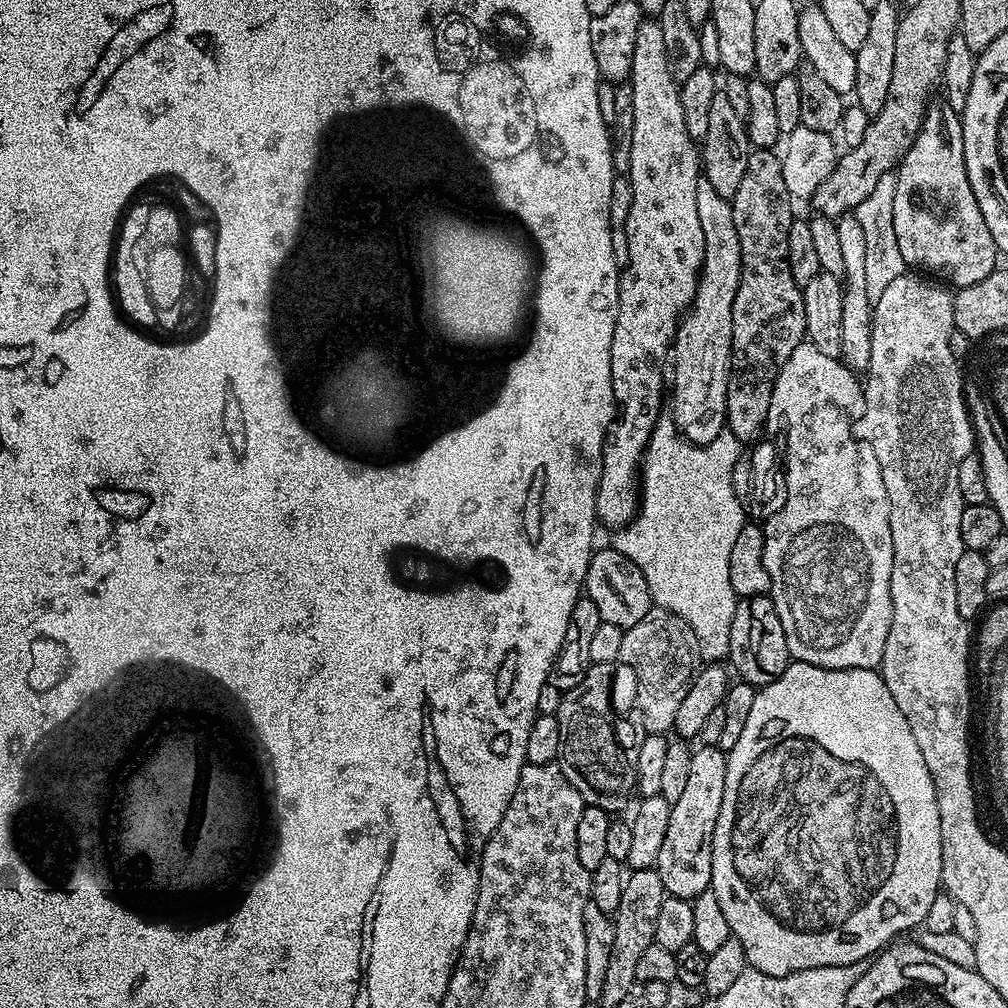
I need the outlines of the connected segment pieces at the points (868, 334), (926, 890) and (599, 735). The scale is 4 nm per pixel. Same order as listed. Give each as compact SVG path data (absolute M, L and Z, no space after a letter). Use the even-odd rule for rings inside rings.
M854 214L841 216L836 221L842 249L844 275L844 305L842 306L842 350L839 359L853 370L867 369L870 362L870 338L872 337L872 309L874 301L866 294L866 238L862 225Z
M797 660L789 663L787 670L774 678L774 682L763 685L757 691L754 698L754 706L750 706L750 715L746 718L746 726L742 729L742 735L738 742L726 754L728 765L726 766L726 790L722 794L722 810L718 810L718 822L714 826L714 842L712 843L712 886L711 892L718 903L722 905L722 914L726 914L726 922L730 922L732 939L742 942L742 950L746 950L748 967L756 968L762 974L771 976L785 976L794 974L798 970L810 970L818 966L846 966L847 964L859 964L875 957L877 953L893 943L903 932L911 928L920 928L926 918L926 910L934 903L934 898L942 892L942 826L938 822L938 798L934 790L934 782L930 770L926 770L926 758L922 758L922 750L918 750L918 742L914 742L914 734L910 730L910 722L906 722L906 714L898 710L898 702L890 698L890 690L886 690L886 682L881 678L879 671L871 668L823 668L822 666L810 666L806 662Z
M592 664L582 682L560 697L555 718L560 731L558 763L570 786L582 794L585 805L616 814L628 804L636 792L636 763L638 762L637 725L623 720L612 709L613 665Z

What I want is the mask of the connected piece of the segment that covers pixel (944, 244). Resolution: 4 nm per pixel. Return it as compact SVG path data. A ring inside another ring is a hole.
M946 102L936 103L927 105L920 133L898 165L894 235L898 237L898 251L909 269L941 276L936 278L959 290L982 282L982 278L996 271L998 253L990 226L986 226L974 190L970 190L960 117Z

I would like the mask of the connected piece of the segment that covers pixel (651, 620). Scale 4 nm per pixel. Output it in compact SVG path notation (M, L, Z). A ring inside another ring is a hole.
M653 606L642 622L624 629L619 663L629 664L636 675L636 704L640 707L639 723L642 728L644 723L643 731L648 734L671 733L674 714L678 714L678 706L690 690L698 664L694 655L694 637L686 622L673 612Z

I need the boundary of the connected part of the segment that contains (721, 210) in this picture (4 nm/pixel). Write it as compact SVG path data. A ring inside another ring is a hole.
M701 178L698 182L698 219L702 222L704 261L700 267L700 281L670 349L670 415L684 439L692 444L708 444L726 428L726 390L732 369L732 323L734 322L734 294L738 294L738 282L742 274L742 250L738 242L738 230L734 228L732 202L722 198L710 182Z

